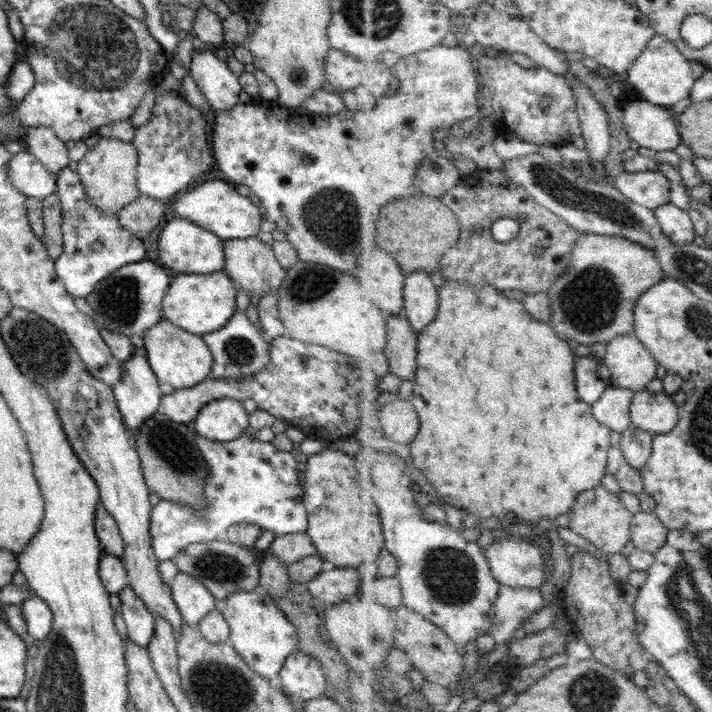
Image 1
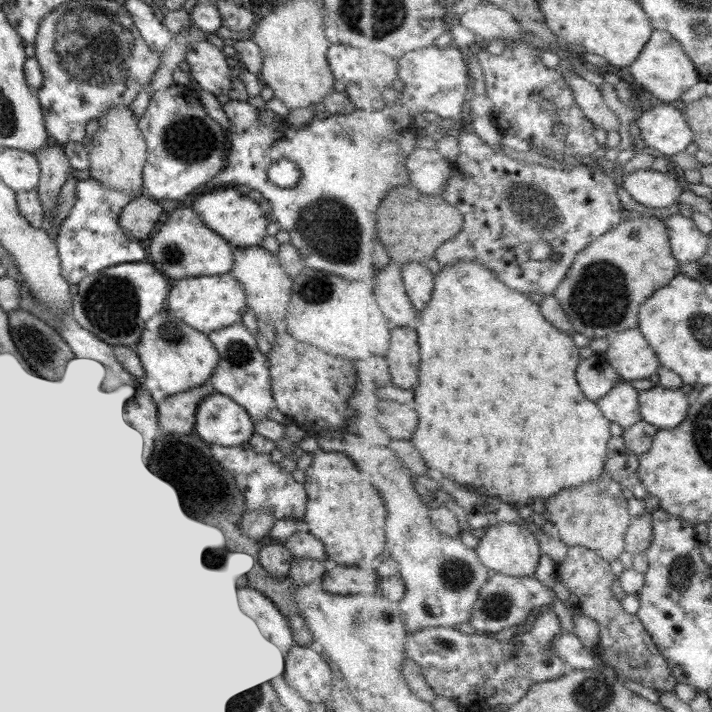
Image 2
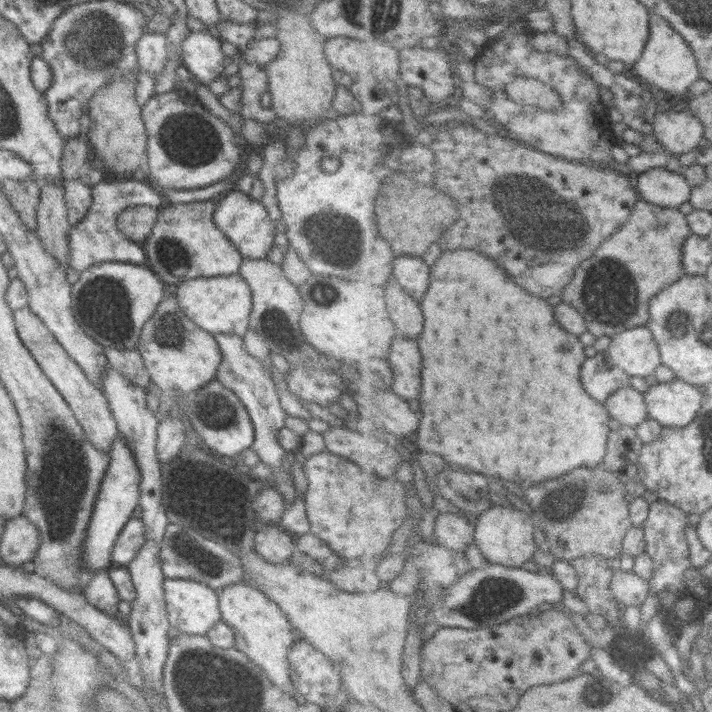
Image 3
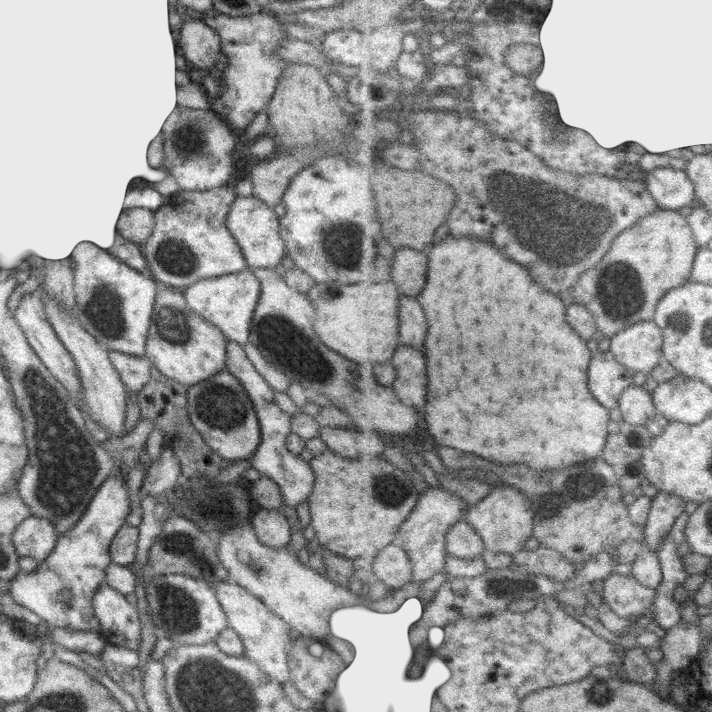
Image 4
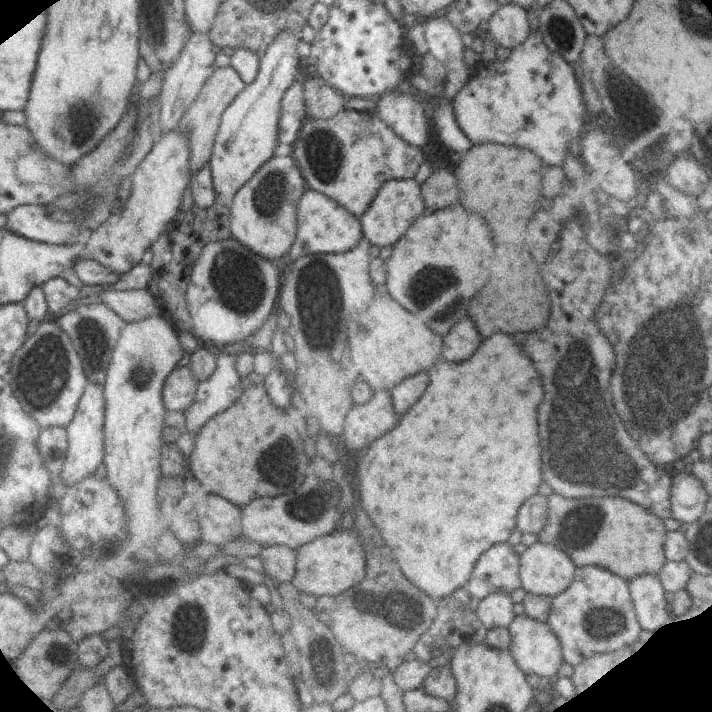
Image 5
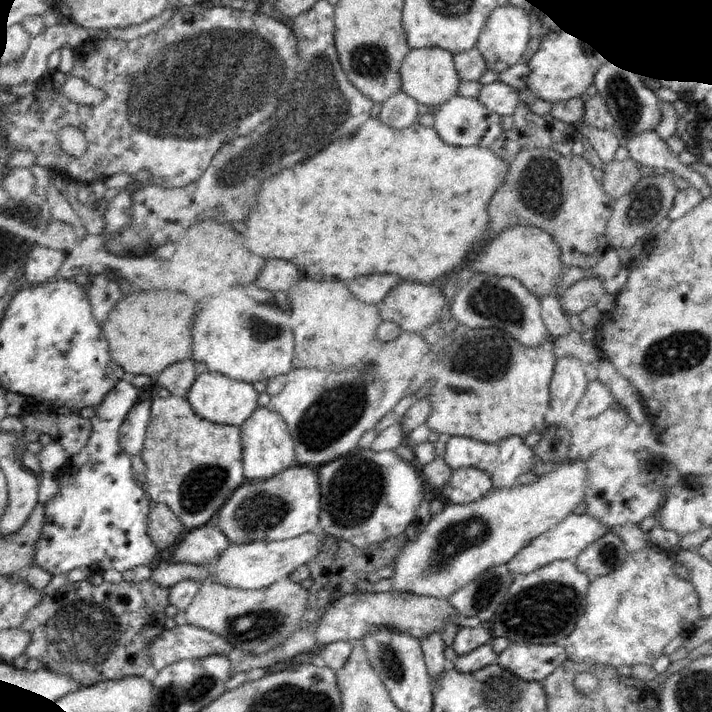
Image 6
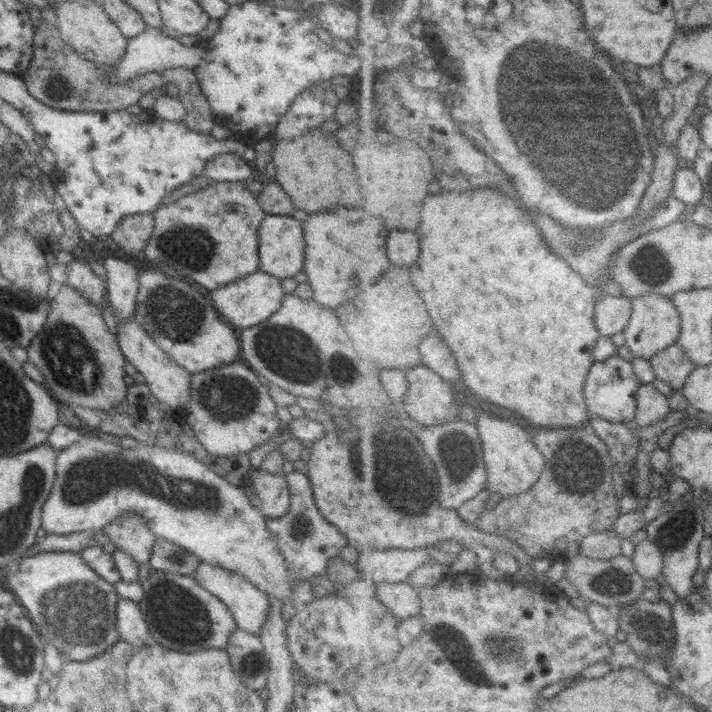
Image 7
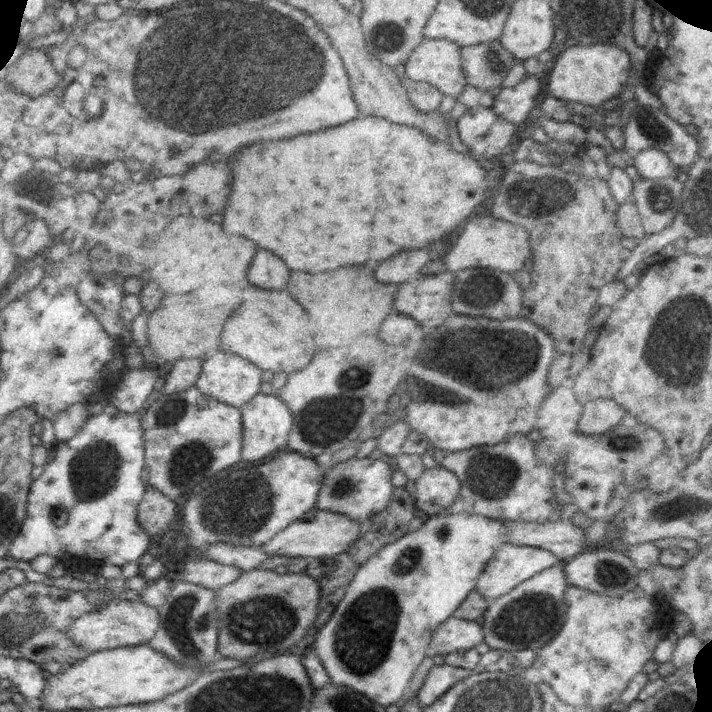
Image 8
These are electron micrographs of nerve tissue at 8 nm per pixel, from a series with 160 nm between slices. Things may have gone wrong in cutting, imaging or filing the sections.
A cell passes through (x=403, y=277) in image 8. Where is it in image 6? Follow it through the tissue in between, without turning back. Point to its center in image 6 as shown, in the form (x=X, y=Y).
(x=370, y=287)

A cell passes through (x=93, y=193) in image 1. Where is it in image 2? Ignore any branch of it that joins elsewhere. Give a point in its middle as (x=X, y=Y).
(x=117, y=152)

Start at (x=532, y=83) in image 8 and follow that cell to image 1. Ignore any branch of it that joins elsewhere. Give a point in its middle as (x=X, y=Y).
(x=614, y=409)

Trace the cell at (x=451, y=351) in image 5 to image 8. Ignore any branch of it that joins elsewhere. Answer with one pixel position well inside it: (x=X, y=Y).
(x=268, y=269)

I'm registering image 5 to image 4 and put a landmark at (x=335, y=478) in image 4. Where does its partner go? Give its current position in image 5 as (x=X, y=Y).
(x=247, y=415)

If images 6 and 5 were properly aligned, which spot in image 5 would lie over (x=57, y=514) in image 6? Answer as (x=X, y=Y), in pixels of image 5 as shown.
(x=384, y=19)

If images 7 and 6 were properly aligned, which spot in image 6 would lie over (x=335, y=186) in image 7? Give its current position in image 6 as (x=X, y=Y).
(x=188, y=320)

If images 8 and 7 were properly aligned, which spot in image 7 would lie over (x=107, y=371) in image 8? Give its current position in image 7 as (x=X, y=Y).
(x=245, y=133)

